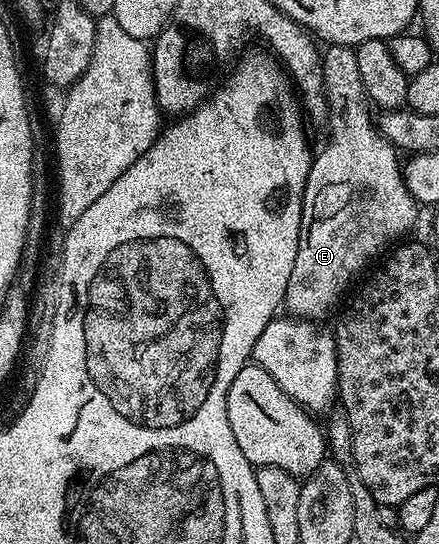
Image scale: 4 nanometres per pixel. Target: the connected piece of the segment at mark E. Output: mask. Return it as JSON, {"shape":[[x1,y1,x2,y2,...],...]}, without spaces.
{"shape":[[329,45,321,59,321,70,323,72,322,93,329,108,326,116,329,140,326,146,321,151,318,150,313,157,311,170,307,174,306,188,303,190,303,216,300,221,298,252,295,253,294,267,293,271,290,272,290,281,284,297,285,311,291,317,307,318,308,321,322,320,320,318,324,317,339,302,342,294,349,288,352,280,361,272,362,268,366,267,370,260,374,259,380,252,385,253,387,249,406,236,404,234,415,224,418,216,417,210,419,210,418,204,410,196,409,190,405,186,402,162,401,159,398,160,399,153,393,144,386,140,384,134,379,130,374,116,372,118,370,114,372,110,365,92,365,86,362,84,355,49,351,46]]}

